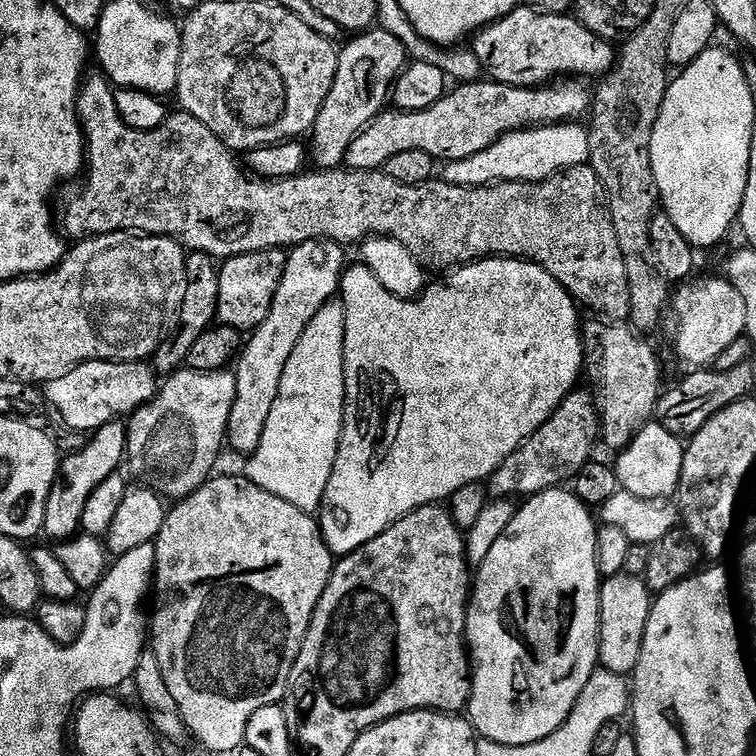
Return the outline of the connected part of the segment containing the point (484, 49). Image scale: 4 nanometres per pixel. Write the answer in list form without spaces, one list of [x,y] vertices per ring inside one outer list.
[[[523,6],[480,29],[470,47],[495,83],[515,88],[538,88],[557,78],[600,78],[611,72],[618,59],[617,49],[586,30],[575,15],[555,16]]]

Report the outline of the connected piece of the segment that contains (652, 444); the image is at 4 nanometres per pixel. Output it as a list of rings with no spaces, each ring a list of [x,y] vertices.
[[[648,422],[619,453],[614,463],[617,485],[623,491],[647,500],[668,500],[677,495],[682,474],[685,445],[681,437],[671,436],[662,425]]]

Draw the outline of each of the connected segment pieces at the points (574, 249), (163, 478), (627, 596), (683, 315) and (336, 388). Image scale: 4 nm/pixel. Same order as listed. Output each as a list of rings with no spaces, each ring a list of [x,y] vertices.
[[[97,74],[97,76],[89,75],[87,79],[83,81],[82,87],[80,89],[80,96],[76,100],[76,114],[80,118],[80,126],[84,129],[84,143],[86,145],[86,175],[83,177],[84,189],[81,192],[76,192],[68,201],[64,204],[64,228],[62,227],[62,232],[65,237],[76,236],[75,238],[84,237],[94,237],[94,236],[105,236],[111,232],[131,232],[133,234],[143,234],[146,236],[168,236],[171,240],[176,240],[179,244],[183,244],[185,249],[191,250],[193,252],[203,252],[205,256],[210,256],[213,258],[227,258],[230,256],[241,256],[242,254],[250,254],[251,252],[261,252],[262,250],[270,250],[271,248],[282,248],[285,250],[291,250],[296,247],[296,245],[302,242],[310,242],[311,240],[332,240],[334,243],[341,246],[349,246],[348,244],[353,244],[353,246],[359,245],[361,242],[374,237],[374,236],[388,236],[391,240],[397,240],[402,242],[402,246],[406,246],[406,250],[410,250],[410,254],[414,254],[414,258],[418,258],[418,262],[424,267],[425,270],[431,270],[432,268],[436,274],[444,274],[449,270],[455,270],[464,267],[465,264],[475,264],[477,260],[486,260],[489,258],[515,258],[517,260],[531,260],[532,263],[542,266],[542,270],[546,270],[546,274],[550,274],[554,278],[558,278],[558,282],[565,288],[567,292],[572,295],[573,300],[576,301],[577,305],[586,307],[592,311],[592,314],[599,314],[601,317],[607,318],[612,322],[624,322],[628,320],[628,303],[630,302],[630,286],[626,282],[626,262],[622,258],[622,250],[618,250],[618,234],[614,234],[614,222],[610,218],[608,213],[608,206],[604,199],[604,191],[600,185],[600,179],[598,174],[594,169],[592,169],[591,163],[575,165],[573,168],[562,169],[560,172],[554,173],[550,177],[546,177],[542,181],[536,183],[528,183],[526,181],[502,181],[496,184],[482,185],[478,188],[466,188],[463,184],[450,184],[447,180],[443,178],[433,178],[428,180],[424,184],[419,184],[418,186],[406,186],[402,182],[394,182],[394,178],[390,178],[382,170],[377,170],[375,172],[353,172],[351,170],[308,170],[299,176],[291,176],[285,180],[270,180],[267,178],[253,178],[245,169],[242,167],[240,169],[240,164],[235,160],[237,157],[233,155],[228,147],[223,144],[217,136],[213,136],[211,130],[206,126],[202,126],[202,122],[198,122],[198,118],[194,118],[190,113],[183,110],[176,110],[169,115],[168,119],[165,120],[163,126],[158,130],[150,130],[149,132],[139,132],[134,130],[130,126],[126,126],[126,122],[118,114],[118,106],[116,105],[116,92],[114,91],[113,85],[110,83],[107,76],[103,74]]]
[[[181,370],[173,372],[167,377],[168,380],[159,385],[156,396],[148,404],[144,404],[137,412],[132,413],[126,420],[126,468],[129,468],[137,476],[139,483],[145,488],[152,489],[153,492],[161,497],[167,498],[172,502],[184,500],[190,494],[194,494],[203,484],[213,475],[212,467],[216,464],[216,459],[220,456],[220,451],[225,451],[226,437],[228,434],[228,423],[230,422],[230,410],[234,406],[236,397],[236,374],[232,370],[221,370],[219,372],[193,372],[191,370]]]
[[[640,576],[607,577],[600,586],[600,634],[598,664],[605,672],[624,678],[636,669],[644,627],[652,609],[653,597]]]
[[[726,278],[696,279],[681,283],[672,296],[676,318],[674,346],[679,356],[692,364],[715,363],[745,333],[744,307],[741,296]]]
[[[330,302],[322,306],[312,318],[310,324],[302,330],[290,362],[286,362],[282,374],[282,386],[278,390],[279,401],[270,410],[266,430],[262,430],[262,442],[258,450],[247,461],[247,475],[256,481],[256,485],[294,506],[303,512],[312,514],[319,509],[330,474],[334,470],[334,458],[340,445],[340,431],[344,429],[344,306],[339,302]]]

